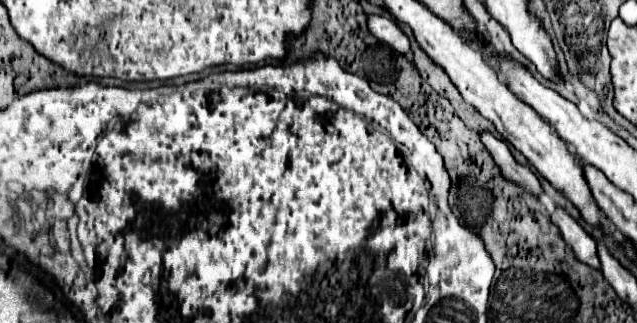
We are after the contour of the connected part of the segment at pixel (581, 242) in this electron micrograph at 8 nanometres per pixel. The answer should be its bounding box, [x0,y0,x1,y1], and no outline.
[551,206,599,268]

